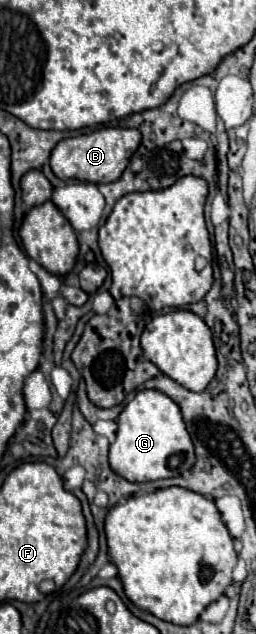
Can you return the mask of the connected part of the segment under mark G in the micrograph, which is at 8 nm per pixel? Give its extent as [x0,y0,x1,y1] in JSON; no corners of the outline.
[111,390,195,482]

